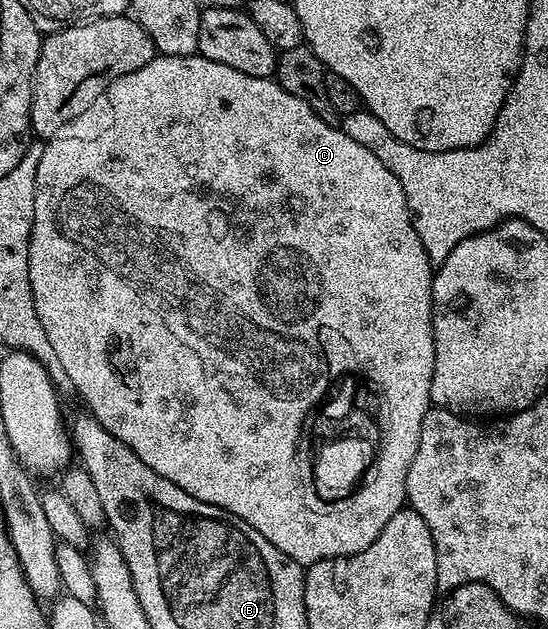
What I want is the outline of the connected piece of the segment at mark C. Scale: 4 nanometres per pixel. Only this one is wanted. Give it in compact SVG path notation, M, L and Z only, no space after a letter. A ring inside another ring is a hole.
M158 54L143 69L135 69L135 73L127 73L113 82L113 107L117 107L117 127L105 135L105 139L96 142L80 142L77 139L61 139L61 143L45 143L43 157L39 158L38 173L35 174L35 209L34 223L29 239L29 269L31 293L34 295L35 312L42 322L47 341L51 341L51 349L55 349L55 357L63 364L63 373L71 377L71 385L75 385L79 399L86 403L88 410L101 422L103 429L107 429L117 440L121 440L140 457L145 465L155 470L173 484L178 485L184 492L191 493L197 500L206 501L207 505L215 505L251 525L255 533L263 533L279 553L287 553L296 563L308 565L323 563L334 559L343 559L347 555L354 555L379 533L383 533L383 525L395 517L406 506L405 486L407 485L407 469L411 461L415 461L415 449L419 449L419 429L423 425L423 417L431 406L431 381L435 373L435 337L433 336L433 276L435 265L427 257L427 249L423 249L423 241L419 241L419 233L415 233L413 219L409 215L407 197L403 193L403 185L399 185L399 177L371 153L371 149L363 149L359 141L351 141L347 133L340 126L322 119L317 112L311 110L299 97L291 97L287 89L283 89L272 78L260 79L251 77L247 73L239 73L239 69L231 69L231 65L219 65L215 61L196 55L163 55ZM121 331L133 340L137 349L137 371L135 377L127 382L115 378L113 371L109 371L109 354L102 356L100 345L108 343L109 332ZM353 391L357 391L357 399L361 399L361 407L373 407L377 411L377 423L381 423L381 459L377 459L377 467L369 471L369 479L365 479L365 487L361 487L361 495L346 503L333 503L333 507L321 507L317 503L317 495L313 495L313 483L309 483L309 455L313 455L313 447L309 443L317 443L317 435L313 431L321 431L325 427L325 415L345 415L345 411L337 411L337 399L341 399L341 407L353 399Z

